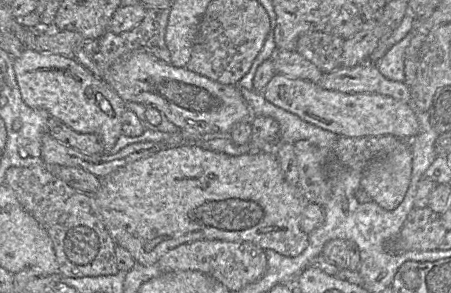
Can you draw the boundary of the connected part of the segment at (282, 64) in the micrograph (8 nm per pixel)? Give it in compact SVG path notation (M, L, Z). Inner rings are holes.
M276 47L270 59L276 74L285 75L292 79L303 79L317 83L324 74L296 51L287 51Z

